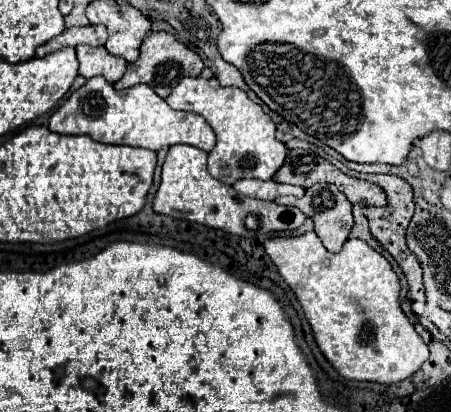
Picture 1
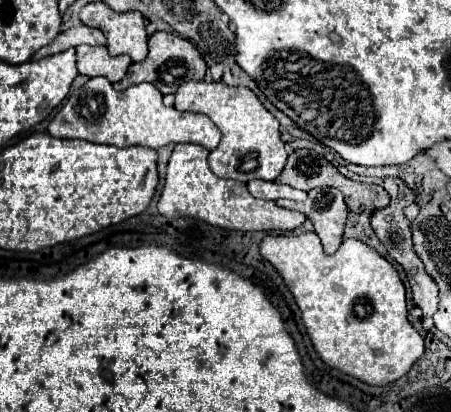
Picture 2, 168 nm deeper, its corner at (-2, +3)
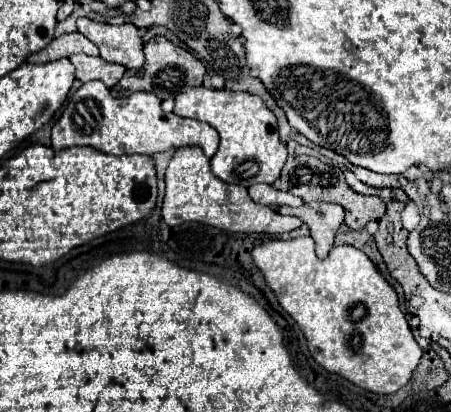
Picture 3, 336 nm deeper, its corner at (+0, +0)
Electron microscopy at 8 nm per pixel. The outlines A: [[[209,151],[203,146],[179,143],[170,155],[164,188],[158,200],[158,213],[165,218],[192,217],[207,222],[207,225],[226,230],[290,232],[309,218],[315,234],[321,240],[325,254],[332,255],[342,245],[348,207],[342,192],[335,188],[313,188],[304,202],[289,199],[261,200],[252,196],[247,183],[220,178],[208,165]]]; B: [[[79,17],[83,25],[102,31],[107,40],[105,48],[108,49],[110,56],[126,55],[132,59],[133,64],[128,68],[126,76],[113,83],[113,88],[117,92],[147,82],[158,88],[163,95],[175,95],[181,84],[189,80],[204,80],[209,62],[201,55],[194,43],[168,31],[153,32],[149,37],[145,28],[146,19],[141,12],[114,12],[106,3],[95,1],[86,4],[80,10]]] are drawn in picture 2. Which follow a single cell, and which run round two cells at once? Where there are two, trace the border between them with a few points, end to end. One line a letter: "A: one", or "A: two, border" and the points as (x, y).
A: two, border (276, 201), (278, 205), (301, 211), (307, 217)
B: two, border (149, 37), (145, 58), (133, 63)

